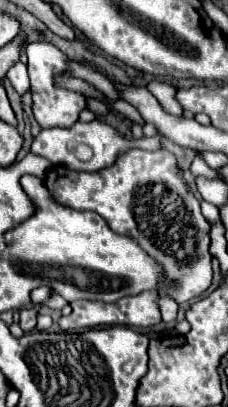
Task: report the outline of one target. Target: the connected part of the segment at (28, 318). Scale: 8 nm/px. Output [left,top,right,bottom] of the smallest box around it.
[19,306,39,332]

